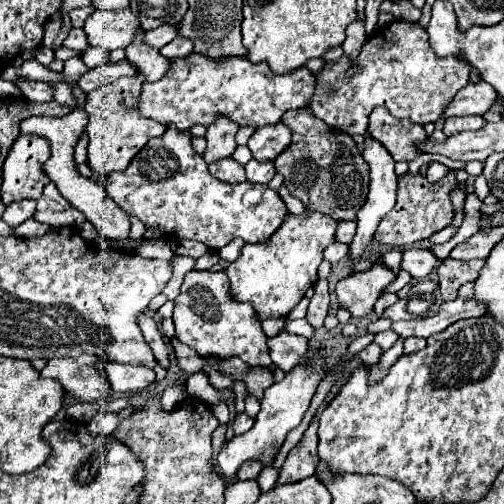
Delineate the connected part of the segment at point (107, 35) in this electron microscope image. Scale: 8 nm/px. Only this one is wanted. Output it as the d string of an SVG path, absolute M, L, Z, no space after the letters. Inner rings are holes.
M94 10L86 22L84 32L88 36L90 46L104 46L108 50L126 48L132 42L132 34L136 34L140 22L130 12L124 10Z

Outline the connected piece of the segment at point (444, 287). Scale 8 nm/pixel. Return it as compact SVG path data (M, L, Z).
M446 258L440 262L440 266L436 268L438 274L438 284L440 284L440 292L444 300L452 300L458 298L458 288L466 282L474 282L480 276L484 262L464 262L464 260L454 260L454 258Z

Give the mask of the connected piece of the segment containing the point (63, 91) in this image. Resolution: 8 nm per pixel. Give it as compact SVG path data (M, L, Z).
M48 82L48 84L54 88L54 100L56 100L56 102L76 106L76 104L74 104L74 98L72 98L72 92L70 92L70 88L68 88L68 84L64 84L64 82Z

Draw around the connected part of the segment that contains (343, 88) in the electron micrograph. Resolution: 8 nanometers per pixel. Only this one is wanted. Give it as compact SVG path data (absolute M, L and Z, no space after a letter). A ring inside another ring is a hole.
M394 20L390 26L378 28L374 30L372 36L368 36L356 62L346 56L342 56L338 62L324 62L324 68L316 74L316 88L308 102L308 108L316 118L324 120L330 128L338 126L348 134L366 134L368 116L374 106L386 106L390 114L396 118L412 118L412 122L428 124L428 122L438 122L442 118L442 112L450 104L450 96L454 96L458 88L464 88L468 84L468 78L470 78L470 68L464 60L456 56L438 58L434 54L428 42L428 32L420 28L420 24ZM352 66L358 66L360 72L348 76L346 72Z

